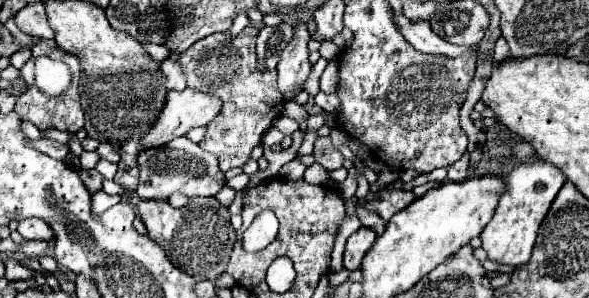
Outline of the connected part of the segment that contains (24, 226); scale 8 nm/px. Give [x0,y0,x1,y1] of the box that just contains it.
[18,218,54,240]

